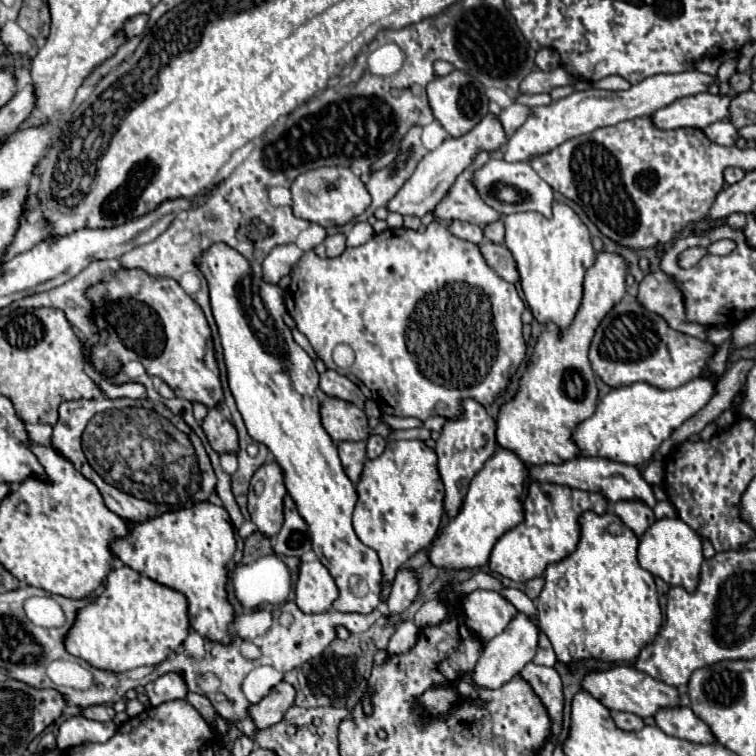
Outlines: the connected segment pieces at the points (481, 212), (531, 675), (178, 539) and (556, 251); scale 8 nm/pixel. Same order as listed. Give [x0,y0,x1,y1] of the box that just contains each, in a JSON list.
[[433,150,499,226],[519,664,563,740],[111,502,235,644],[505,202,595,328]]

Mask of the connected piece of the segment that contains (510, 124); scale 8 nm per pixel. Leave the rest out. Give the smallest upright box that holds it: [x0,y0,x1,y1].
[499,104,529,140]

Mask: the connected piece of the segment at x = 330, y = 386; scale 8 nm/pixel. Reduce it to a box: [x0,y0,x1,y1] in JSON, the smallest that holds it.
[319,370,365,408]

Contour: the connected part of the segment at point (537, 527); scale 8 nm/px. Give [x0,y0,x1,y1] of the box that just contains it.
[489,484,607,582]

